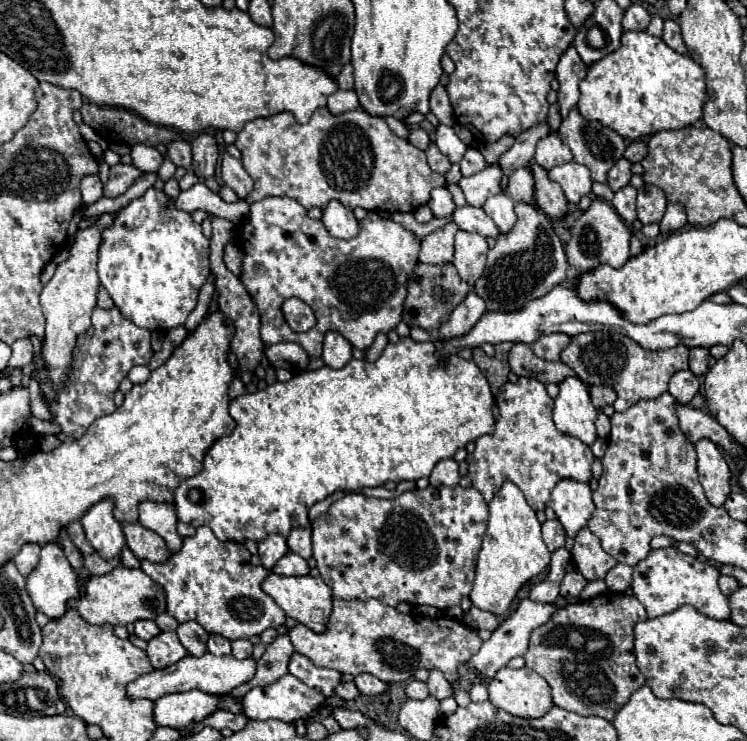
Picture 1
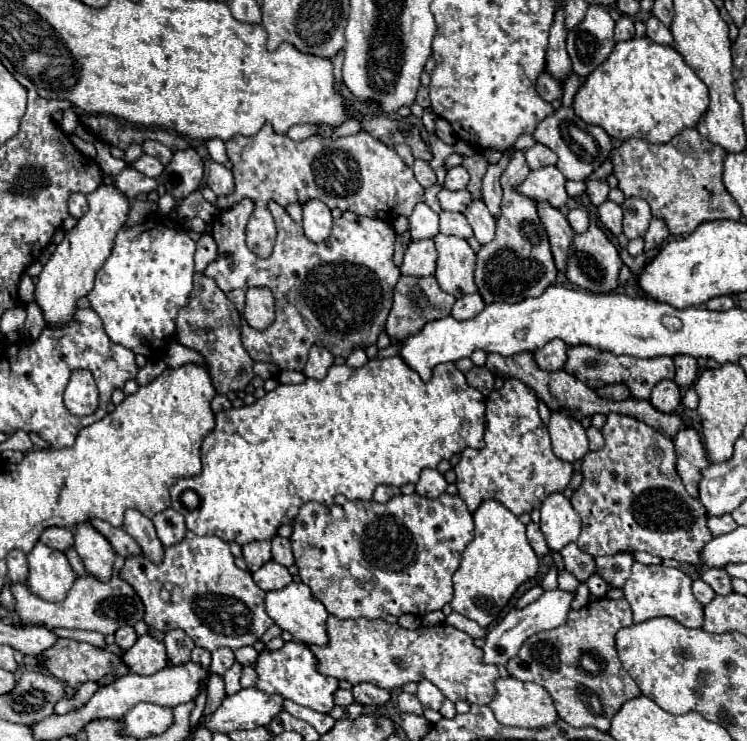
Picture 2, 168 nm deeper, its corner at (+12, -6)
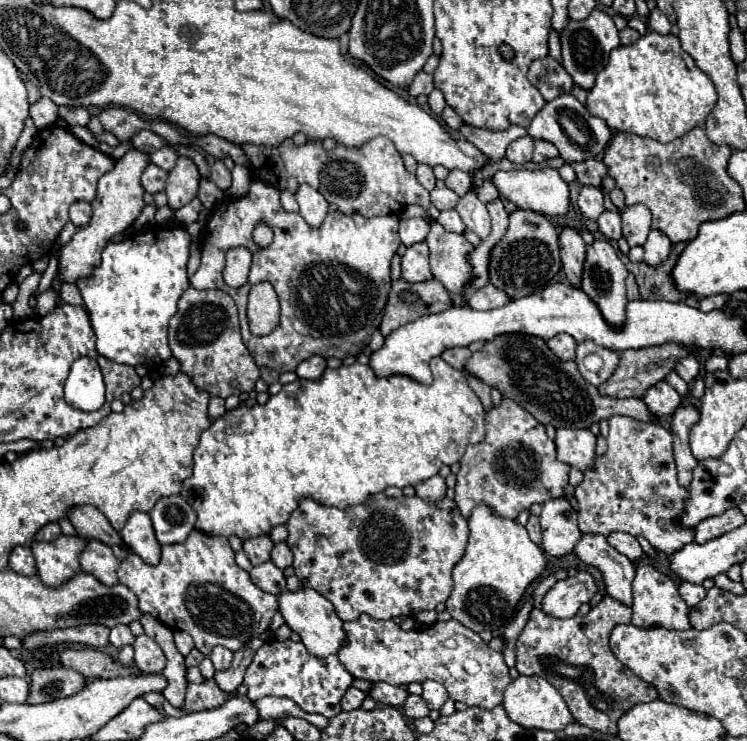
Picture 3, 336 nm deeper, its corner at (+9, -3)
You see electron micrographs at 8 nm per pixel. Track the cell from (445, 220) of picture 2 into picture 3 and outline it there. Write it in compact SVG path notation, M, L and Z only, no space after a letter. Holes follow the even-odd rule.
M455 209L441 211L437 221L445 227L445 231L453 231L453 233L463 233L465 231L465 223L461 221L461 217L459 217L459 213Z

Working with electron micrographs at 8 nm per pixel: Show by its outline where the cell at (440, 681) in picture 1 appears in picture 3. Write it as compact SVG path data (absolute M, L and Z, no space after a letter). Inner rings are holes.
M425 681L421 697L425 699L425 703L427 703L429 709L441 709L441 705L447 701L449 695L447 695L447 689L441 683L437 683L437 681Z

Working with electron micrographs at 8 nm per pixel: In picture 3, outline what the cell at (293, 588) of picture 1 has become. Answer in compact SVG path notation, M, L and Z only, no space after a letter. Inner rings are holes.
M301 587L297 591L285 591L277 595L279 599L279 611L285 619L285 623L289 625L291 631L299 633L303 645L307 647L307 651L311 651L317 657L327 657L339 651L339 647L345 643L345 631L343 631L343 621L339 619L339 615L335 613L333 605L329 603L329 599L325 599L321 593L317 593L315 589L309 587Z

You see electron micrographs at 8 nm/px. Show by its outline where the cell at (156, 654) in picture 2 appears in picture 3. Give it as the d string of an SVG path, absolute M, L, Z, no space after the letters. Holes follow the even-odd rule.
M145 633L139 635L133 643L133 649L135 649L135 665L139 671L143 671L143 673L161 673L163 671L165 655L151 637L147 637Z

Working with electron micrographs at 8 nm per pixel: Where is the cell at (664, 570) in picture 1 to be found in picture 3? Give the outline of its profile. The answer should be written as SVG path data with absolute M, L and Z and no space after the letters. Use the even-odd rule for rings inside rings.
M639 565L637 575L633 581L633 625L637 627L651 627L651 625L661 625L667 629L691 629L689 623L689 607L681 599L677 581L671 579L669 575L661 573L659 569L651 565Z

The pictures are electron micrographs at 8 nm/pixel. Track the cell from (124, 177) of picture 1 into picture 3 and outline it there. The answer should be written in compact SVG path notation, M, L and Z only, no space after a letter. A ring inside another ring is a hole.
M147 165L143 175L141 175L141 185L147 193L159 193L165 189L165 181L167 181L167 171L155 167L155 165Z

